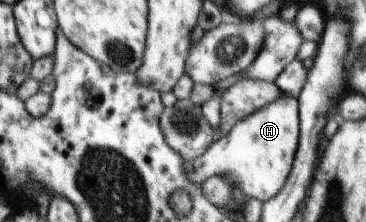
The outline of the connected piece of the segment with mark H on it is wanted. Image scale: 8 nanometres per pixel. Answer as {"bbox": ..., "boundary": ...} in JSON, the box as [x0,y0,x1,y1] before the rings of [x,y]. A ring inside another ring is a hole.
{"bbox":[186,94,301,201],"boundary":[[[283,94],[277,101],[239,121],[227,135],[215,140],[205,155],[186,161],[186,174],[191,181],[200,184],[213,176],[231,179],[245,197],[269,201],[286,187],[297,159],[300,139],[301,108],[298,98]]]}

